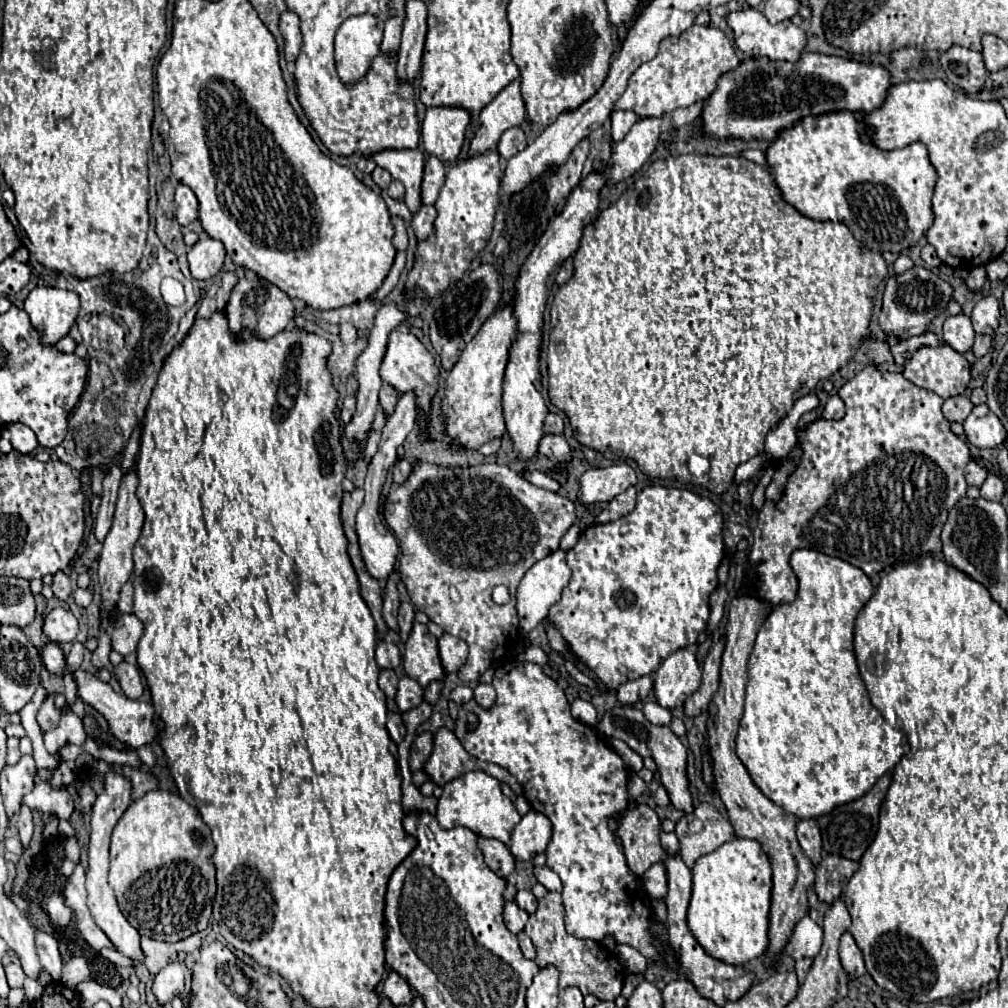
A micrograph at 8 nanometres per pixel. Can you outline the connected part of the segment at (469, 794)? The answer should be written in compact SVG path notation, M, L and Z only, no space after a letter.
M472 771L450 781L442 789L442 795L438 799L436 819L442 829L452 829L452 827L462 825L482 837L494 837L502 843L508 841L512 829L520 823L520 815L514 803L500 789L500 781L486 775L484 771Z

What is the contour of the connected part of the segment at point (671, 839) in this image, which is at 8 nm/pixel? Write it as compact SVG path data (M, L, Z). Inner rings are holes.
M662 830L660 833L660 842L667 853L670 855L675 855L680 852L679 841L674 832L666 833Z

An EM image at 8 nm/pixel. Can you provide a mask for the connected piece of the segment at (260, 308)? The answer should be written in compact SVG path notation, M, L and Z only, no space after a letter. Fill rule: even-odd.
M260 277L256 281L240 279L238 285L232 289L230 301L228 301L224 311L226 311L232 335L236 335L242 327L248 327L256 337L268 339L268 337L274 337L276 333L280 333L282 329L286 329L286 325L292 321L294 303L276 285L272 285L272 283L268 283L268 281L260 279Z

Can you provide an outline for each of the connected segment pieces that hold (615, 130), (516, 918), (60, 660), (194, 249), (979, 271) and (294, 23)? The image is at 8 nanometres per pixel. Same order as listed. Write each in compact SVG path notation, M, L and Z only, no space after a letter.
M616 109L612 111L610 119L612 119L612 139L614 139L614 143L622 141L626 137L626 133L632 129L632 125L638 121L636 113L632 113L632 111L616 111Z
M508 901L504 905L504 923L514 935L518 935L528 923L528 913L524 909L520 909L514 901Z
M42 643L40 647L40 657L42 657L42 663L44 667L52 673L52 675L60 675L64 677L66 673L66 655L64 651L58 647L58 643Z
M212 237L198 239L198 243L192 245L188 251L188 263L190 263L192 277L198 281L214 277L224 263L224 255L226 251L220 241Z
M984 266L974 267L969 272L969 276L966 279L966 283L969 289L972 291L980 291L985 283L986 271Z
M286 11L282 17L280 17L280 31L286 39L286 61L288 61L288 69L292 69L294 65L294 59L298 55L298 51L302 46L302 35L300 32L300 20L298 15Z

